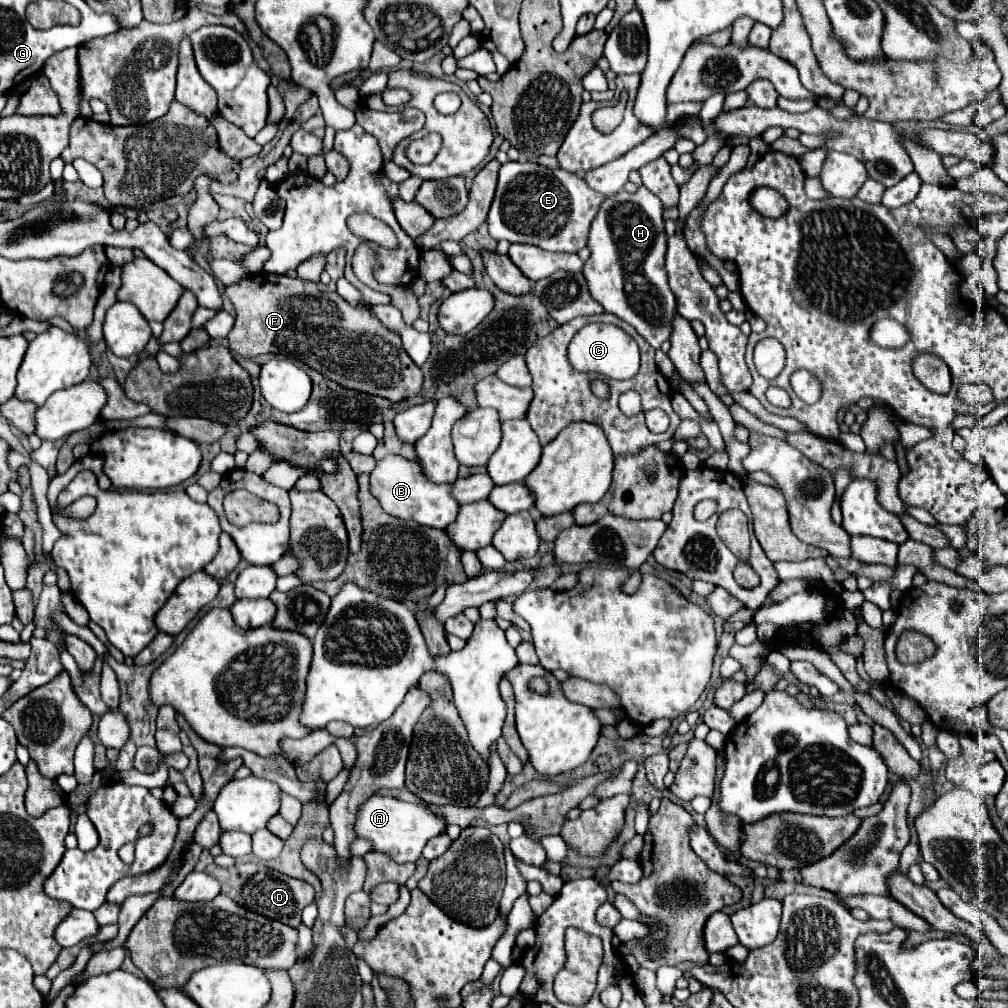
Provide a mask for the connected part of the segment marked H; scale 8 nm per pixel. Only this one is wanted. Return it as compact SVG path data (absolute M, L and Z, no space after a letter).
M643 189L635 193L619 191L607 197L593 217L587 247L591 257L585 261L583 275L593 299L635 327L635 331L653 347L659 349L671 335L671 321L675 315L675 295L667 283L665 249L667 235L663 231L663 205Z

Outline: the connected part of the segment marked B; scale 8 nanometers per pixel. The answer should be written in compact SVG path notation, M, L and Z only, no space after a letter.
M387 455L375 465L375 469L371 471L369 491L373 491L373 497L377 497L377 501L389 515L405 521L415 521L427 527L445 529L457 517L459 511L459 503L451 497L451 485L431 483L419 471L415 461L407 461L399 455Z

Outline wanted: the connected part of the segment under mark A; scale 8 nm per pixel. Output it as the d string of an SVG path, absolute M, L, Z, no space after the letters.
M373 795L357 809L357 819L355 819L353 831L357 837L371 841L373 851L381 851L387 857L393 857L393 861L397 861L397 863L411 863L411 861L417 861L427 839L439 835L443 829L445 829L445 823L421 805L405 803L405 801L399 801L393 797Z

